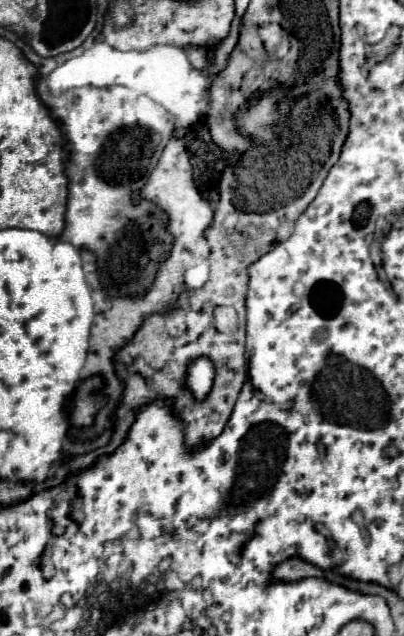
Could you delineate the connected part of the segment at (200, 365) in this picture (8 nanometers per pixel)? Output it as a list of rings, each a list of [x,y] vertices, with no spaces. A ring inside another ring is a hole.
[[[207,359],[192,361],[187,367],[187,386],[197,397],[205,397],[209,391],[209,385],[213,383],[213,375],[215,375],[215,369]]]

